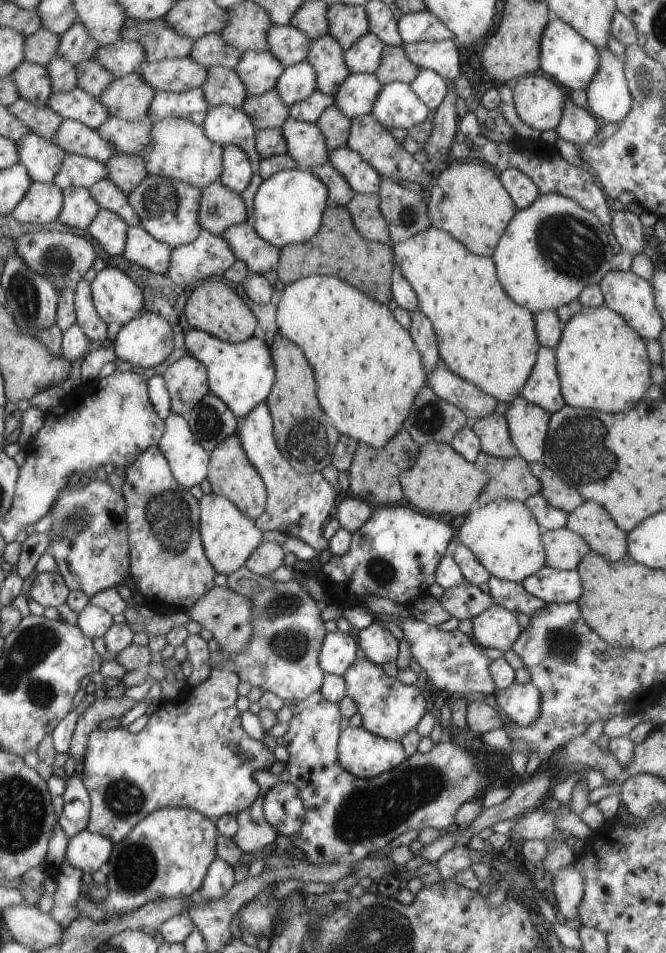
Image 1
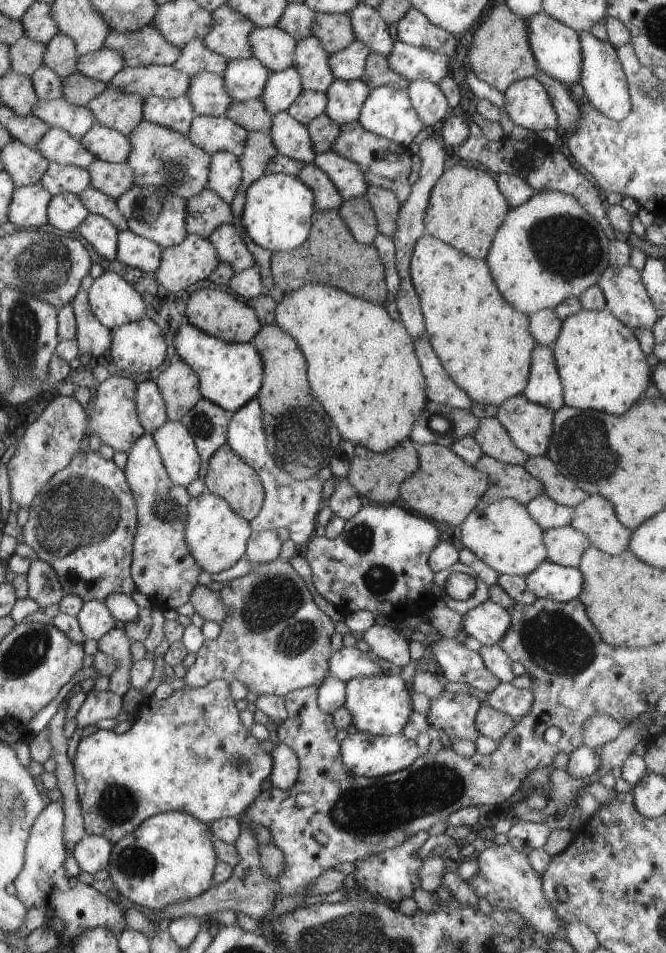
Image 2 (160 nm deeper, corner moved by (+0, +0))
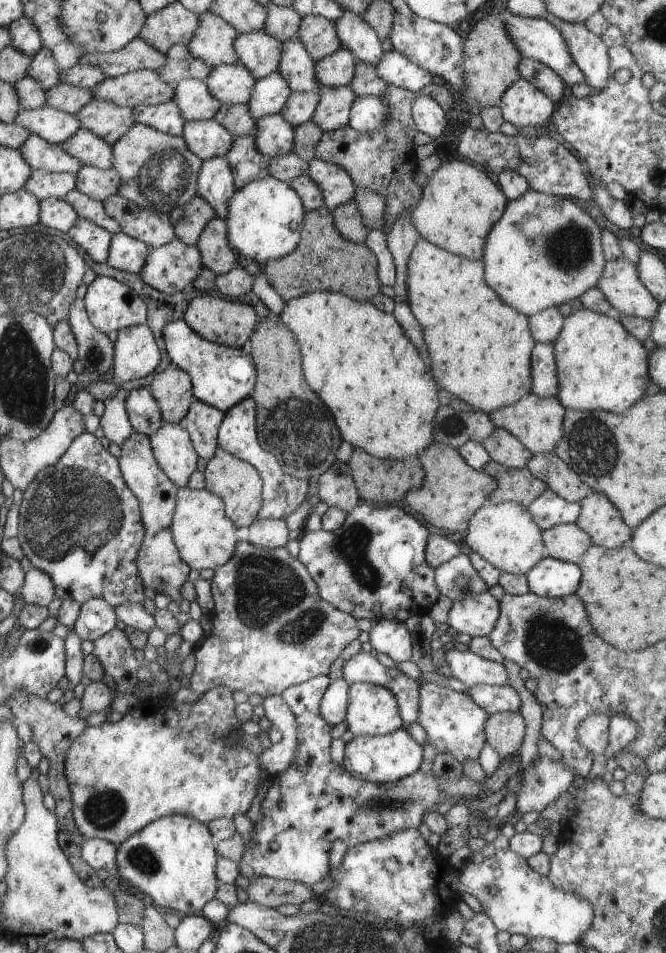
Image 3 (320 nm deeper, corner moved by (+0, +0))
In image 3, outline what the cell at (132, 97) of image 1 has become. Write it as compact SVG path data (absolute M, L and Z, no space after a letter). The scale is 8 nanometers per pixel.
M93 98L75 115L81 122L83 129L92 131L112 146L135 124L131 110L129 107L119 107Z

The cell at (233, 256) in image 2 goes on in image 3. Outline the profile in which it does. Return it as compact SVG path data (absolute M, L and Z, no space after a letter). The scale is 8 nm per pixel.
M214 217L209 220L195 247L200 251L203 266L218 275L239 266L238 256L228 244L225 219Z

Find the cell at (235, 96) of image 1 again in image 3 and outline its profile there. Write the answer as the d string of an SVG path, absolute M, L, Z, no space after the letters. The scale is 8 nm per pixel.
M186 79L180 81L174 89L173 100L180 109L185 121L207 121L221 107L221 102L211 95L205 81Z

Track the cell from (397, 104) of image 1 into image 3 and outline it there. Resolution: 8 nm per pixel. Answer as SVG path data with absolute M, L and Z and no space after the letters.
M358 97L350 108L348 125L360 132L376 130L386 120L386 110L382 97Z

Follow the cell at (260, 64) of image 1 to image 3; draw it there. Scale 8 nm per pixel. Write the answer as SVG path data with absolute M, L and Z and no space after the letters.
M231 64L214 67L205 83L222 105L246 105L256 81L247 68Z

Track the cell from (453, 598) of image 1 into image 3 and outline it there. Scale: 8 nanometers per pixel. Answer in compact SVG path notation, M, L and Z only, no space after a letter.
M460 553L437 566L434 569L435 583L440 594L445 594L453 602L457 597L463 597L465 592L457 587L459 579L465 579L468 593L479 593L489 589L489 586L480 578L472 564L471 558Z

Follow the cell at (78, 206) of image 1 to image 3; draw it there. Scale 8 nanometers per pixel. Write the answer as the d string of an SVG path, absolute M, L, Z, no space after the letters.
M48 197L40 203L39 222L66 234L78 218L78 213L64 199Z

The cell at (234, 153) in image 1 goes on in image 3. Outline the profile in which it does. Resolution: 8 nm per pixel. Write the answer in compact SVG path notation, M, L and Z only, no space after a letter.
M224 157L203 161L198 175L196 195L213 208L216 217L226 218L229 200L236 191L232 169Z

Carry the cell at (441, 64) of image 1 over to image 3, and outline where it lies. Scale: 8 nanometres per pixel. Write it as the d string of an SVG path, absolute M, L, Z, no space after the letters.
M394 50L385 52L375 69L376 74L386 84L394 84L415 93L420 92L434 78L431 72L416 66Z

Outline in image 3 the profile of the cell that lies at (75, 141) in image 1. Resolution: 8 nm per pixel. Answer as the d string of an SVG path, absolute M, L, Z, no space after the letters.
M30 135L17 149L34 171L76 174L83 166L79 160L67 155L59 145L50 144L38 135Z

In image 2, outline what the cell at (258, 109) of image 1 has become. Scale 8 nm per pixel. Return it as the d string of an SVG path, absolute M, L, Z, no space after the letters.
M260 98L244 102L233 100L225 114L230 120L236 121L247 131L269 133L272 126L272 115L266 110Z

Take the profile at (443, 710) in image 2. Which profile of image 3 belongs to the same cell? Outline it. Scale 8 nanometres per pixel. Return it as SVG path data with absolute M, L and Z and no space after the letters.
M437 682L422 684L419 691L420 702L417 723L426 732L426 743L434 746L438 753L452 755L460 764L464 764L468 760L478 760L481 750L487 745L485 723L489 719L488 712L480 708L466 693L455 691Z

